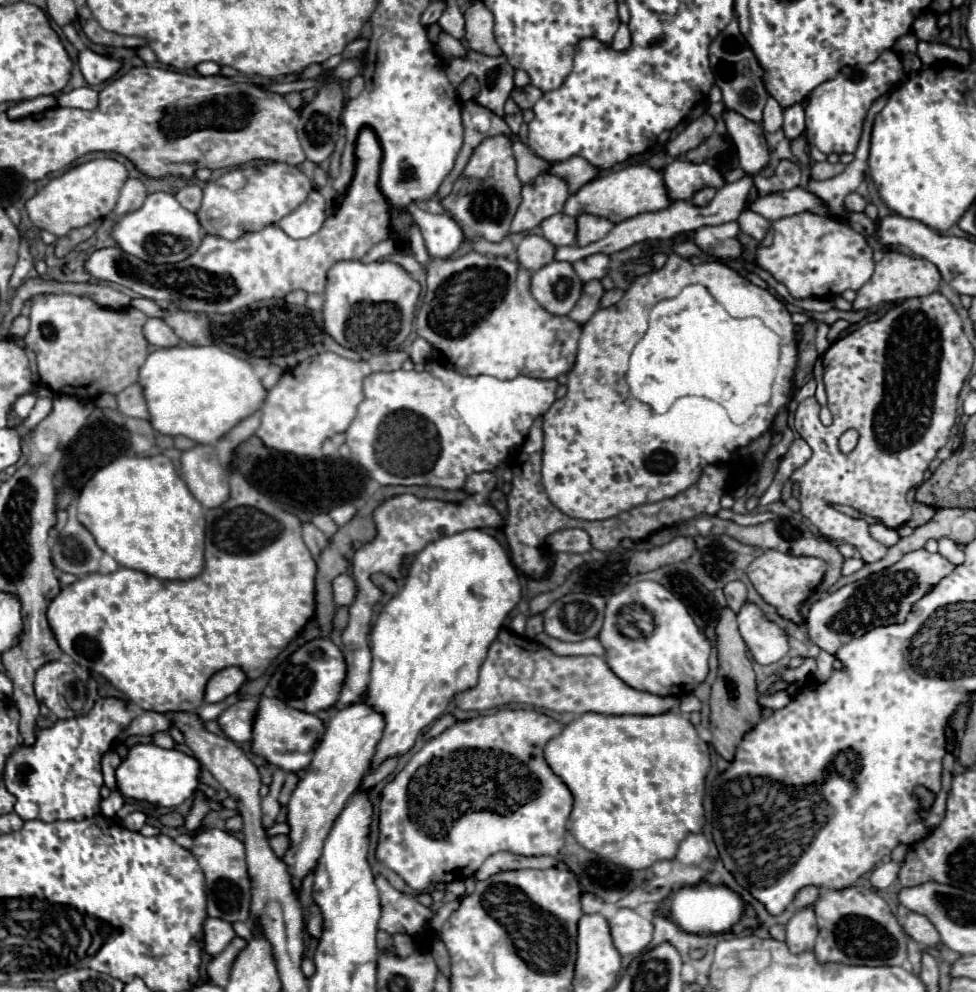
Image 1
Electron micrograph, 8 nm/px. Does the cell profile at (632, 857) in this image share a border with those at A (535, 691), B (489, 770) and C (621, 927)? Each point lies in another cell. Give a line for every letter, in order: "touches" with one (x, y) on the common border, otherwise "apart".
A: touches (626, 714)
B: touches (555, 773)
C: apart

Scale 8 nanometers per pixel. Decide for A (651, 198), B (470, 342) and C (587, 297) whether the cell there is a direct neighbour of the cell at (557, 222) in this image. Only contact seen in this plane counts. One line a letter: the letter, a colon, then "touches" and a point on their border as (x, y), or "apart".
A: touches (568, 214)
B: apart
C: apart

